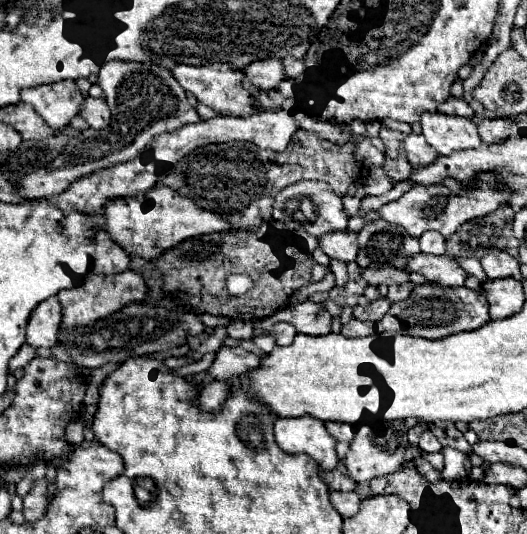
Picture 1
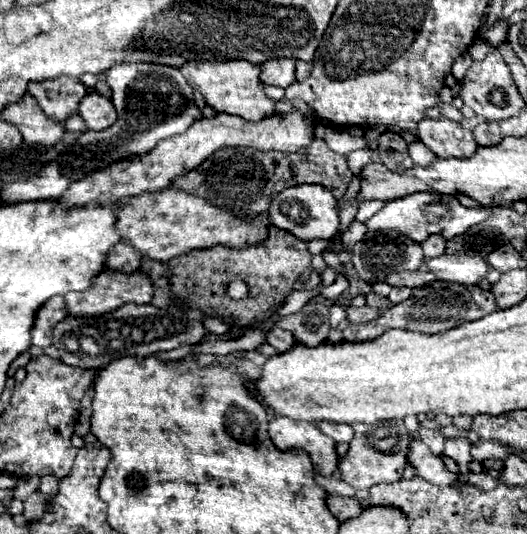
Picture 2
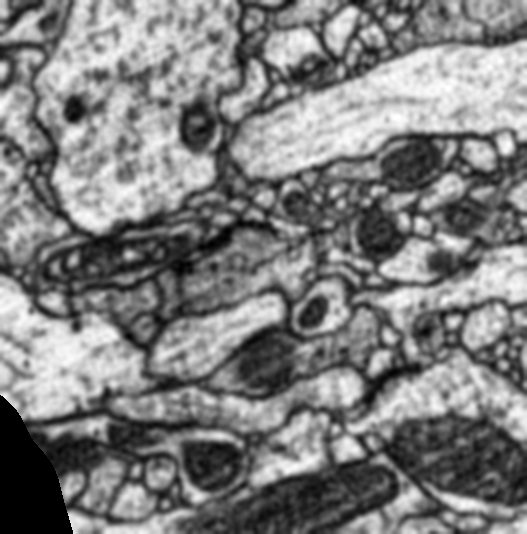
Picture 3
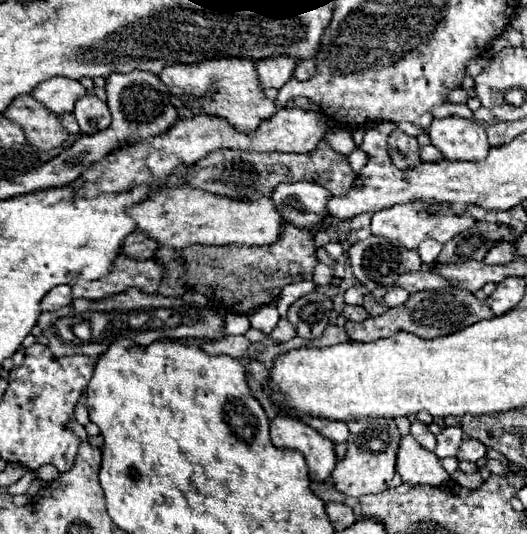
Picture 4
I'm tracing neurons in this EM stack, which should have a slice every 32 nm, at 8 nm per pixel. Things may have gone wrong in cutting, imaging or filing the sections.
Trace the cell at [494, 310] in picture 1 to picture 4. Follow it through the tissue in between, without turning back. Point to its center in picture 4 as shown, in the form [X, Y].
[509, 292]

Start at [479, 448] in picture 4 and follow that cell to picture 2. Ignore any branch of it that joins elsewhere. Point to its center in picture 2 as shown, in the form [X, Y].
[478, 451]

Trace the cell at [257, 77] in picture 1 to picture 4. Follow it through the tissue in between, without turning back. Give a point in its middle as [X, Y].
[272, 72]

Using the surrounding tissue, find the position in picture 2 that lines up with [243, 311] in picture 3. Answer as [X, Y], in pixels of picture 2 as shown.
[230, 239]

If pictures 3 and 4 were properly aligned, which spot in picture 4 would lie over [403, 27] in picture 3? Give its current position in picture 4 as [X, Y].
[480, 440]

